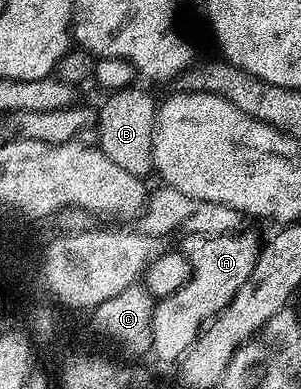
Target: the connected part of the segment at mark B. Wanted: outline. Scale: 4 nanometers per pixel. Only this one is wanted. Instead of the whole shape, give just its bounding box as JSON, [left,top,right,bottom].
[95,86,158,177]

